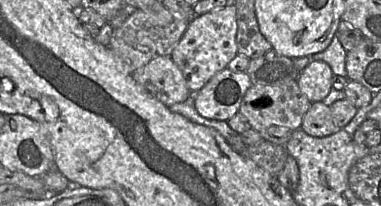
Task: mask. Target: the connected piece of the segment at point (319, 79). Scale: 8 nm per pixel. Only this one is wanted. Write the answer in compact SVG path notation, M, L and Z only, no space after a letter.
M322 60L311 61L297 79L301 91L313 103L323 101L332 87L334 73L330 65Z

